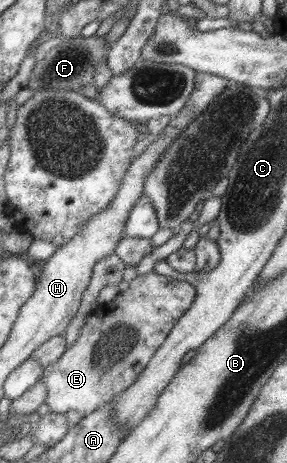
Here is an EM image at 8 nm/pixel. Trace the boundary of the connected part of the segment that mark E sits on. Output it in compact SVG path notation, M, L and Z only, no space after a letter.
M149 270L130 280L127 289L119 290L108 302L97 304L95 309L85 316L77 339L66 347L65 352L54 364L42 370L40 380L47 390L44 403L49 406L50 412L65 414L71 409L85 416L93 412L97 406L114 400L119 392L125 390L137 378L151 359L151 355L163 343L175 321L189 308L195 295L194 286L188 282L175 281Z

